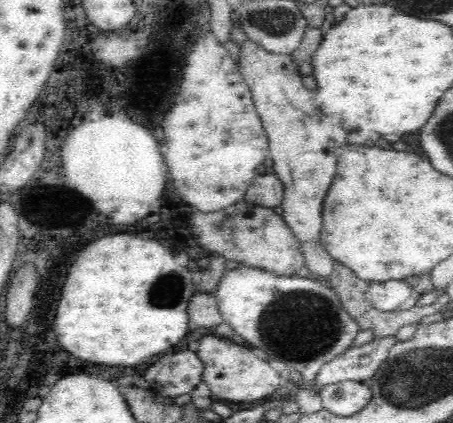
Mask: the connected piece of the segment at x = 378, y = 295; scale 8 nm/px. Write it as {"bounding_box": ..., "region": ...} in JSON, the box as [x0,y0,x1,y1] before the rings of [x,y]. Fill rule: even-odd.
{"bounding_box":[366,279,413,312],"region":[[[401,279],[369,282],[366,300],[379,311],[392,312],[397,310],[403,301],[407,301],[413,292],[410,284]]]}

